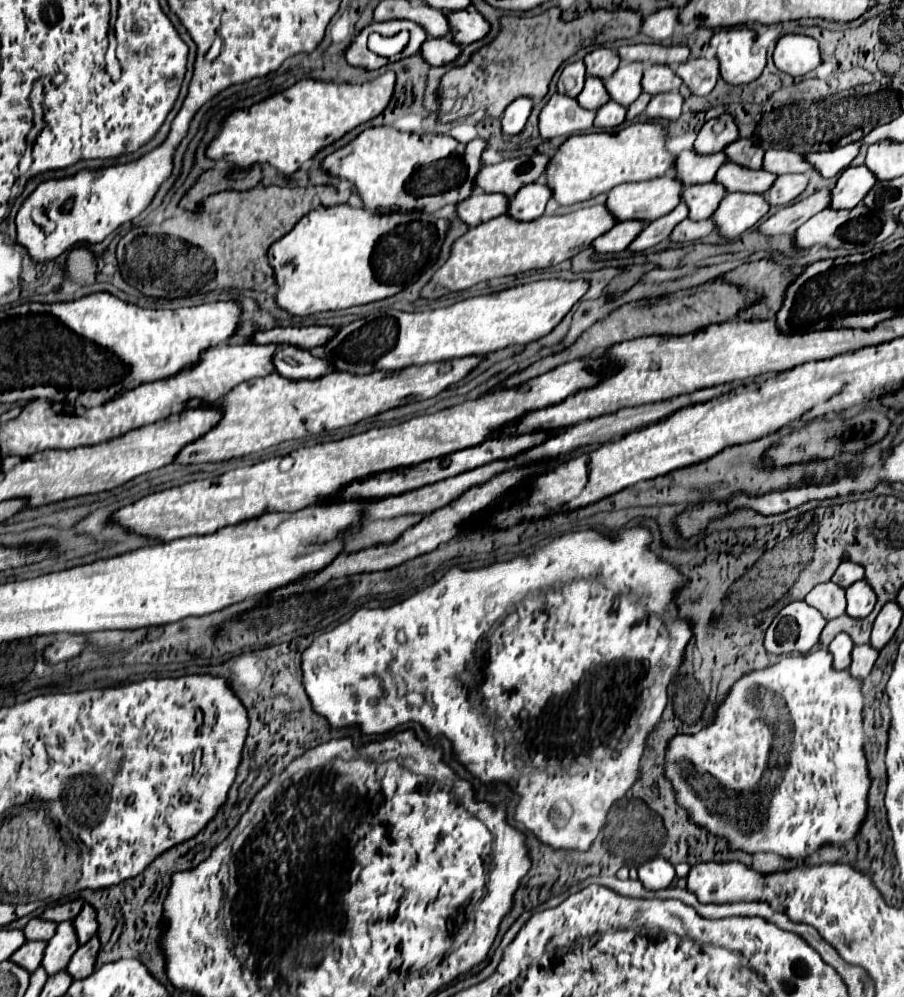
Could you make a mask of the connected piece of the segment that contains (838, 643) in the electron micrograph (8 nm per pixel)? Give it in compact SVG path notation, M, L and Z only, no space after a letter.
M843 632L837 634L837 636L831 640L831 644L829 644L827 650L833 654L833 668L839 668L839 670L849 668L853 642L851 642L851 638L849 638L847 634L843 634Z

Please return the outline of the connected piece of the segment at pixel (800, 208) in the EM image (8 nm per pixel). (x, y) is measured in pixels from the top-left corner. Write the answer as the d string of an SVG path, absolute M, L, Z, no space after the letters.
M831 188L817 190L813 196L779 208L773 216L769 216L757 230L761 234L793 234L801 224L805 224L811 216L831 206Z

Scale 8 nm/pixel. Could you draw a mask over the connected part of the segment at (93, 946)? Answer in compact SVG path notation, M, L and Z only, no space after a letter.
M93 936L87 944L79 946L77 952L73 954L69 966L67 966L67 972L71 974L73 980L83 980L87 976L91 976L93 972L93 966L95 966L95 956L99 952L99 938Z

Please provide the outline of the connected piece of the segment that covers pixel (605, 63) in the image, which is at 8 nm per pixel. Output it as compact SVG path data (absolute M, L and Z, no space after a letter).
M595 48L585 56L587 74L597 76L601 80L607 80L619 68L619 62L619 54L611 48Z

